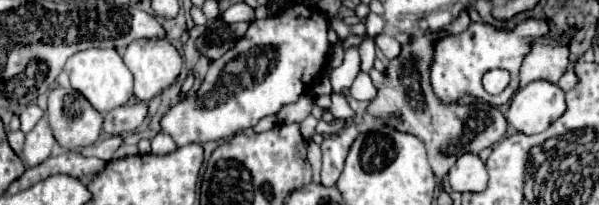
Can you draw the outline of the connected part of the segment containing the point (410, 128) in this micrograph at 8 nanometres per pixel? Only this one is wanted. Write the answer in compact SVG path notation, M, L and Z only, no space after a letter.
M416 33L412 43L404 45L402 53L394 61L390 61L386 75L372 69L370 77L378 87L378 95L368 107L370 115L382 117L394 129L418 137L424 143L430 167L438 177L446 175L462 153L480 153L482 149L498 143L508 131L508 121L498 109L470 109L460 103L440 105L438 97L434 97L434 91L430 89L430 61L434 41L444 35L448 33Z

